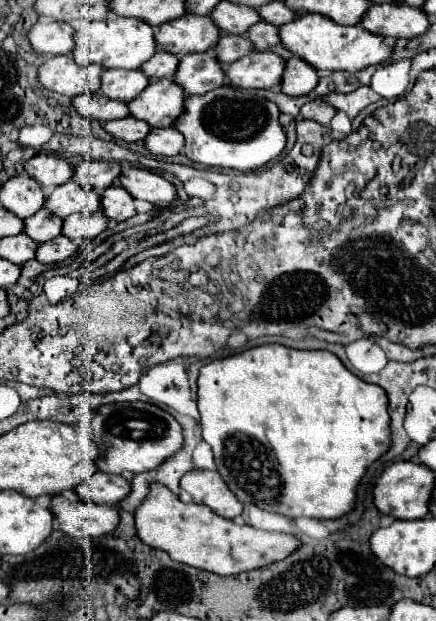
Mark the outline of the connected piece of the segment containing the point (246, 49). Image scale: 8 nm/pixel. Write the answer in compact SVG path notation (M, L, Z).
M225 33L219 39L219 45L215 47L215 55L219 57L221 63L233 63L253 51L255 51L255 45L247 37L231 35L231 33Z

